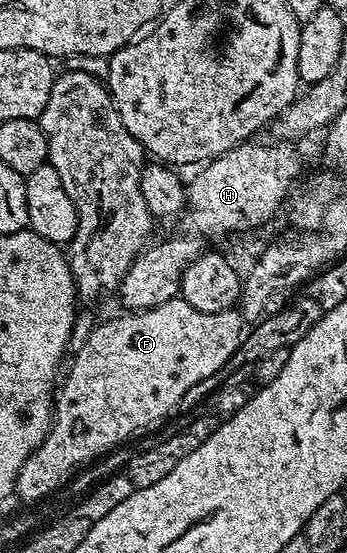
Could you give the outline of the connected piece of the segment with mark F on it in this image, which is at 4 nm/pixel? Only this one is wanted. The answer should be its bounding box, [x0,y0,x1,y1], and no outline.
[16,297,243,503]

